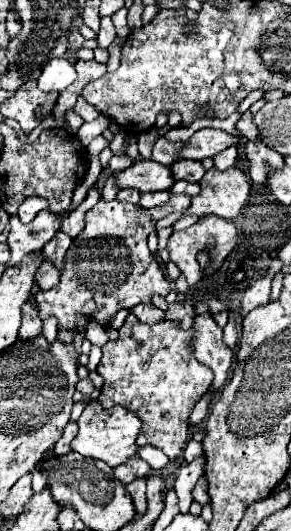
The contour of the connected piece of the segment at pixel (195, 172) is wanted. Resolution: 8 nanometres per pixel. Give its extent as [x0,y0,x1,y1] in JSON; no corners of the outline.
[170,161,204,183]

